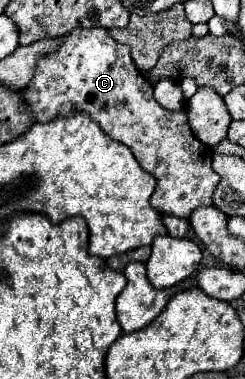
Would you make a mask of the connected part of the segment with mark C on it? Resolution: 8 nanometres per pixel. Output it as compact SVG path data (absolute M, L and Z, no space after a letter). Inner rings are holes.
M74 28L68 36L46 52L34 70L34 78L22 90L28 114L36 122L50 122L58 116L70 116L72 112L86 112L100 128L112 138L126 144L140 166L156 178L156 190L150 196L150 204L162 214L174 214L178 218L188 218L192 210L212 204L212 192L220 182L220 176L212 170L212 148L204 146L192 134L188 126L186 112L170 112L162 108L152 96L152 82L136 68L130 48L108 38L104 28Z

